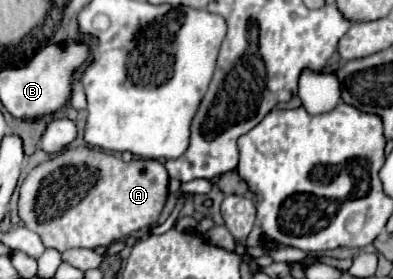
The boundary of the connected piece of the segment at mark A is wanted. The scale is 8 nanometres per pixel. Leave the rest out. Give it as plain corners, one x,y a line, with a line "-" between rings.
68,147
32,169
24,179
20,187
18,215
30,231
40,235
46,247
54,247
60,253
72,247
110,247
134,231
150,229
158,221
168,197
168,179
168,171
164,169
162,161
156,159
132,159
130,163
124,163
120,157
114,157
112,153
104,153
100,149

